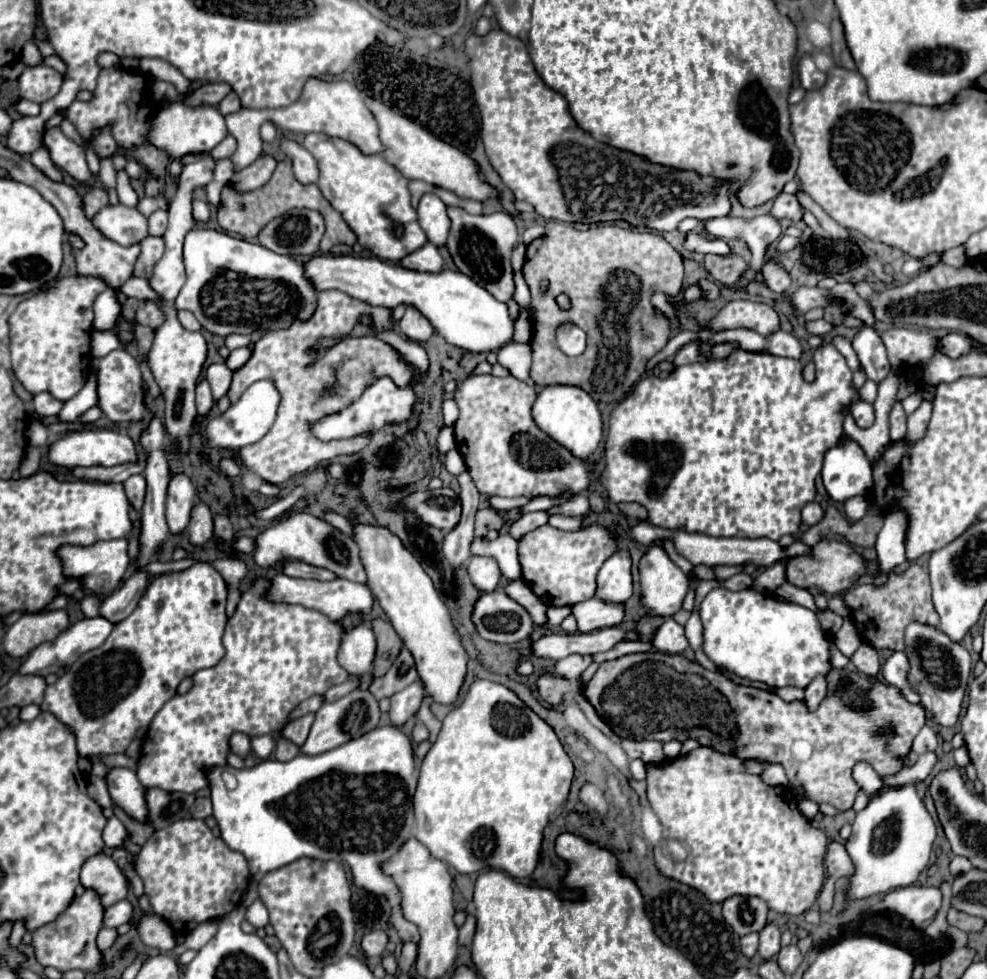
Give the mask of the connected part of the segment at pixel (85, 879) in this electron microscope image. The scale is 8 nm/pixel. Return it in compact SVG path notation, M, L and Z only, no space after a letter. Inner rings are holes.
M95 854L81 868L81 886L91 888L99 894L101 904L107 908L117 900L123 900L129 892L123 872L117 868L111 856Z

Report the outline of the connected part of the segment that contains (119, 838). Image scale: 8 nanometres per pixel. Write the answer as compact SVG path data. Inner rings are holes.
M111 816L111 818L107 820L107 826L103 828L103 842L105 842L105 846L109 846L109 848L119 848L119 846L123 844L125 834L127 834L127 830L125 830L123 822L121 822L119 818Z

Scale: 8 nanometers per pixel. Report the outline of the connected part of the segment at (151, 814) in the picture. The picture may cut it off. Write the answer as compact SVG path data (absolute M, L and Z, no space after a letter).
M147 788L145 800L147 800L147 824L159 830L181 818L189 818L189 808L195 796L185 792L165 792L161 788Z

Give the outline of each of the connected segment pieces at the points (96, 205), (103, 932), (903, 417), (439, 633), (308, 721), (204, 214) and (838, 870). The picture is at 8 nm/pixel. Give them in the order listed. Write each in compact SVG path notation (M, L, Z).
M93 188L83 196L83 204L85 204L85 216L87 220L93 220L95 214L107 204L107 192L103 188Z
M101 928L99 934L97 934L97 948L99 950L107 950L117 938L117 932L111 930L111 928Z
M901 404L893 406L893 412L889 416L889 428L891 428L891 440L903 440L905 438L905 430L907 430L907 414L903 412Z
M353 524L353 530L353 540L361 548L371 592L379 600L395 632L401 636L405 648L413 654L419 678L425 682L427 692L439 704L453 704L467 676L467 652L431 578L425 574L419 560L405 550L401 540L389 530L365 524Z
M305 714L305 716L289 722L281 730L281 736L285 736L287 740L293 740L297 746L301 746L307 740L307 734L309 734L309 728L311 728L313 720L315 720L315 714Z
M193 200L193 220L197 224L207 224L211 220L211 212L209 212L209 204L203 200Z
M831 842L829 844L829 852L827 852L827 870L829 870L829 880L835 882L837 878L843 878L843 876L849 876L855 872L855 866L853 866L853 860L851 856L847 854L845 846L839 844L839 842Z

